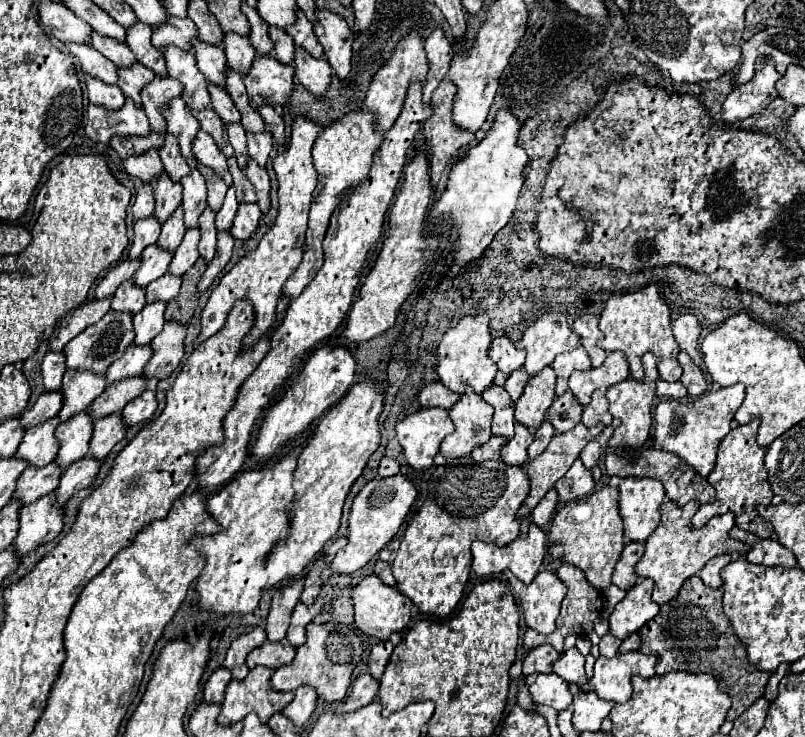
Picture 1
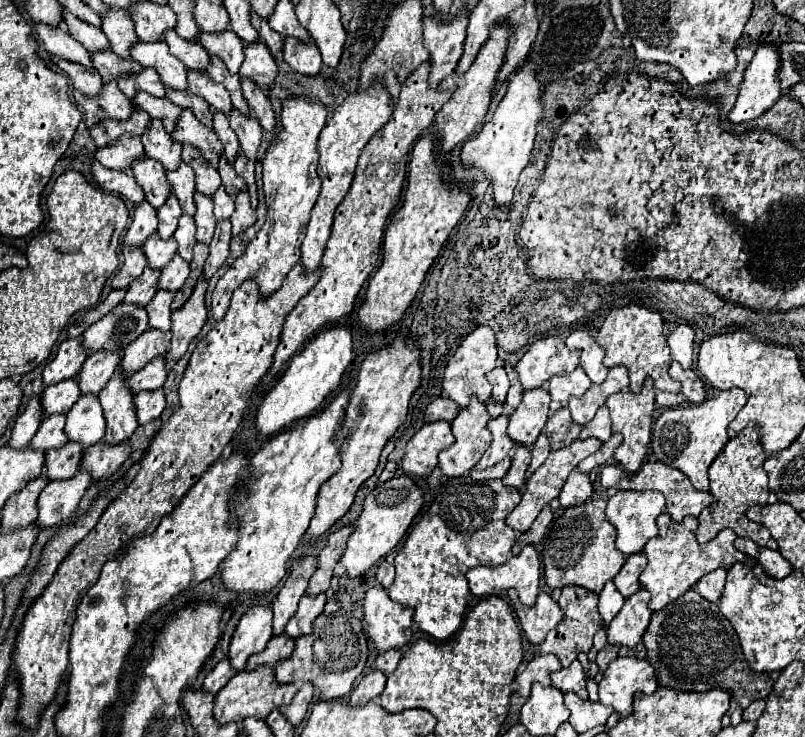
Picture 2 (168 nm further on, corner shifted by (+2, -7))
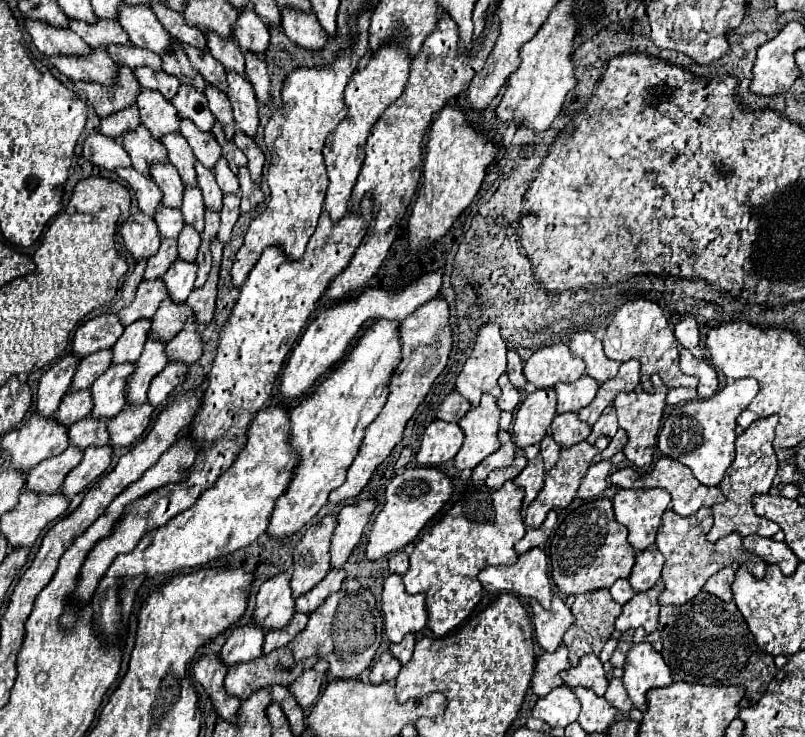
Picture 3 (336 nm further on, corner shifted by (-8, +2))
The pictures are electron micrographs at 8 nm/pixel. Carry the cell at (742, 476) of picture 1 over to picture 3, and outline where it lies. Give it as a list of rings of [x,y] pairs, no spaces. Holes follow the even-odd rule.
[[[765,418],[765,420],[757,420],[753,422],[753,426],[749,426],[741,436],[737,436],[735,440],[735,460],[729,466],[725,478],[721,480],[719,488],[725,494],[725,502],[713,506],[713,530],[709,532],[709,540],[717,542],[719,538],[725,538],[727,534],[737,532],[741,538],[749,536],[749,534],[759,534],[763,538],[771,538],[775,532],[779,532],[779,526],[775,522],[769,522],[765,518],[759,518],[753,510],[751,498],[757,492],[769,492],[773,478],[777,474],[777,456],[773,452],[773,438],[775,438],[775,426],[777,426],[777,418]]]

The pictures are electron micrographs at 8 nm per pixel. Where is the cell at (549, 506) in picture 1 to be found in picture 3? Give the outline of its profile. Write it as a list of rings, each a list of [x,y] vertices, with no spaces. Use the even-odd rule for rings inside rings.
[[[551,512],[551,514],[547,514],[547,518],[545,518],[545,522],[543,522],[541,528],[535,528],[535,530],[529,528],[527,534],[515,544],[515,552],[517,552],[517,554],[523,554],[523,552],[527,552],[527,550],[531,550],[531,548],[543,546],[543,544],[547,542],[547,538],[551,536],[551,532],[553,532],[555,520],[557,520],[557,514]]]

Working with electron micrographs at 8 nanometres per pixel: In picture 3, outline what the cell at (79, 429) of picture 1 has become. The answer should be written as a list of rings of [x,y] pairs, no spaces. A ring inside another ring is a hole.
[[[131,362],[115,364],[93,382],[91,394],[93,394],[95,408],[91,414],[95,418],[109,420],[125,408],[125,404],[127,404],[127,378],[131,376],[133,370],[135,370],[135,364],[131,364]]]

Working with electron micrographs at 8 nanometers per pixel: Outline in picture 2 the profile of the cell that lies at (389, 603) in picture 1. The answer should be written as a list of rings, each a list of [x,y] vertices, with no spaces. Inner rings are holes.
[[[381,585],[365,593],[363,621],[369,639],[381,653],[405,645],[413,635],[413,609],[395,603]]]

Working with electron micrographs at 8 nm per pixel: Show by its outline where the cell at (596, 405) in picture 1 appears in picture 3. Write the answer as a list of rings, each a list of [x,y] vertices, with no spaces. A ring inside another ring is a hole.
[[[607,406],[607,408],[603,410],[601,418],[593,424],[593,430],[591,430],[587,442],[589,442],[589,444],[595,444],[597,438],[603,436],[603,434],[609,436],[609,438],[613,438],[617,430],[619,430],[619,424],[617,424],[617,416],[615,416],[615,408],[613,408],[613,406]]]

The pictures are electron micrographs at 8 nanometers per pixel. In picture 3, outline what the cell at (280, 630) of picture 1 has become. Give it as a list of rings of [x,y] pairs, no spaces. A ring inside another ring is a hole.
[[[327,514],[321,518],[321,522],[309,526],[305,536],[295,546],[293,550],[295,572],[291,578],[291,588],[295,598],[309,592],[331,570],[329,544],[335,526],[337,526],[337,514]]]

